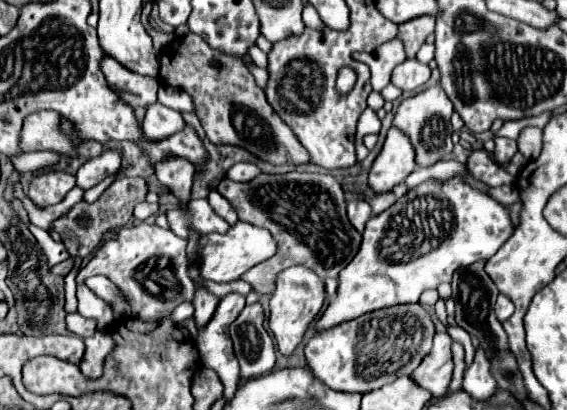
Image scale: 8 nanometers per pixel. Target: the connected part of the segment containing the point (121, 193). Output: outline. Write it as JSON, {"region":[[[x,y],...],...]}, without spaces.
{"region":[[[121,178],[115,180],[97,202],[77,202],[67,214],[59,216],[53,224],[51,230],[59,232],[67,252],[71,256],[79,256],[79,258],[87,258],[103,240],[103,234],[113,230],[113,228],[121,228],[129,222],[129,218],[133,216],[133,208],[137,202],[143,202],[147,196],[149,188],[147,182],[143,178]]]}

